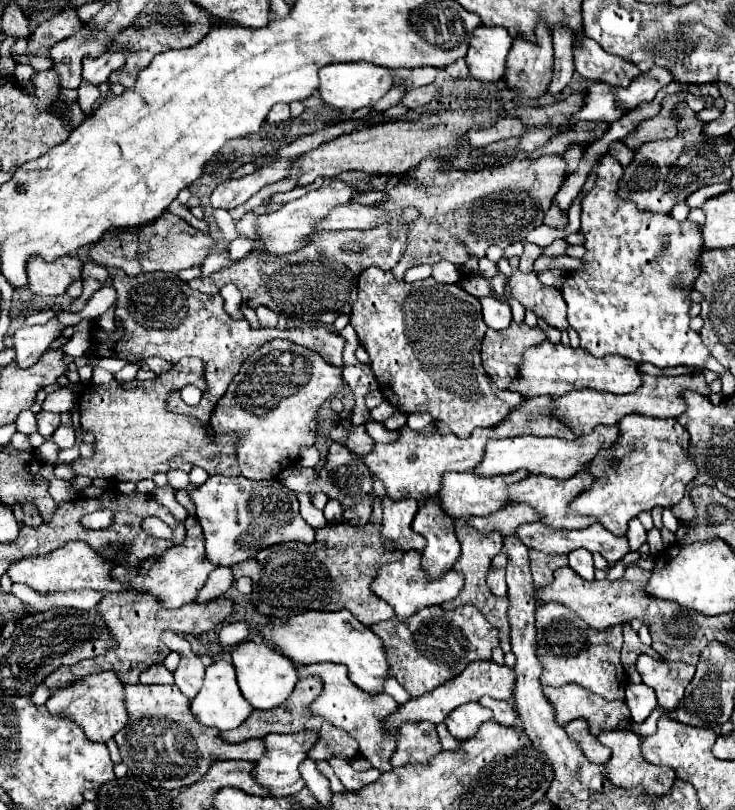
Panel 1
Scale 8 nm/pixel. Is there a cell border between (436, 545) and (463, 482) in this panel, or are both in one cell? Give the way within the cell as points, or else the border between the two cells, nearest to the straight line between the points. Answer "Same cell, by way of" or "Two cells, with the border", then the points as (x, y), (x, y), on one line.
Two cells, with the border (437, 496), (439, 497), (440, 505), (443, 507), (444, 513), (447, 513), (451, 518), (454, 519)

